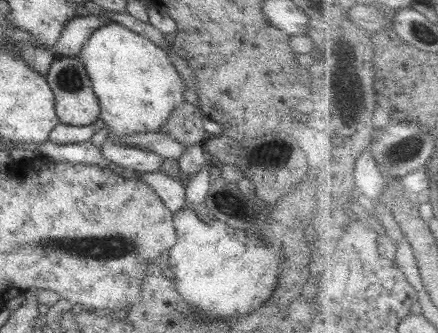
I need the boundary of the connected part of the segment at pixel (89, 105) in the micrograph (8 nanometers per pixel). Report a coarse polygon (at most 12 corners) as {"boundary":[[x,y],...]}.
{"boundary":[[56,56],[47,72],[65,125],[94,125],[100,110],[85,66]]}

